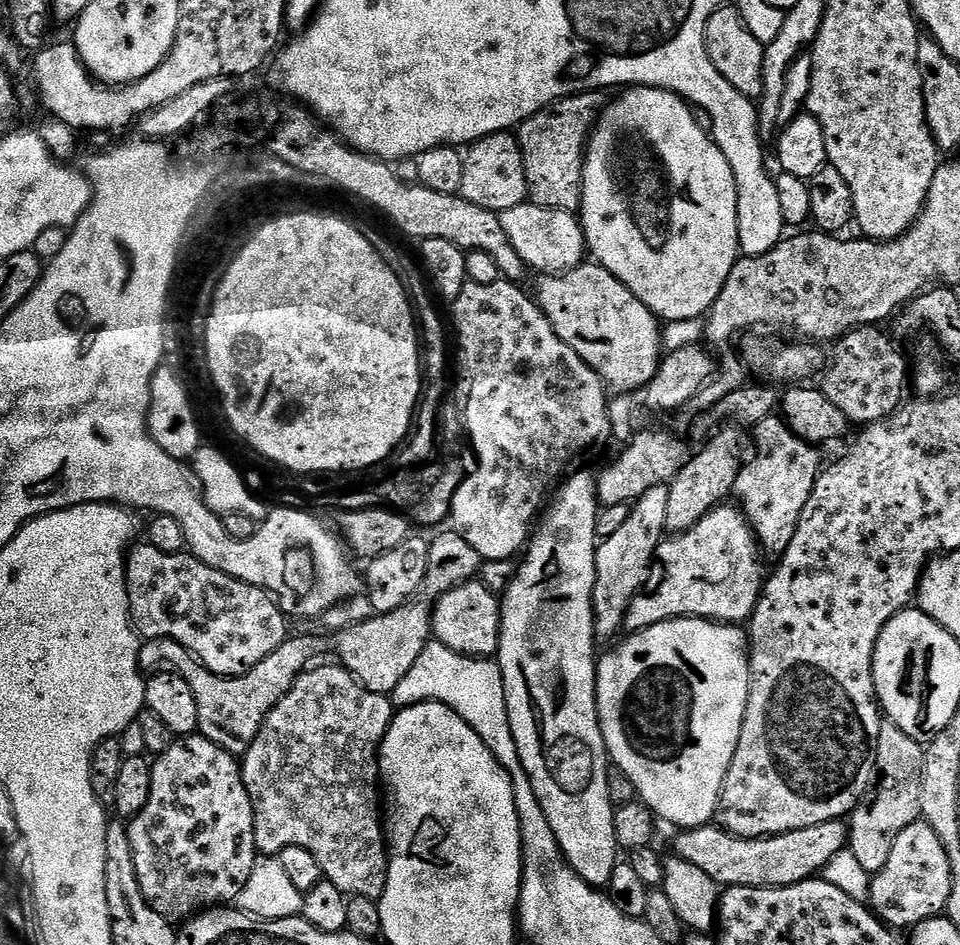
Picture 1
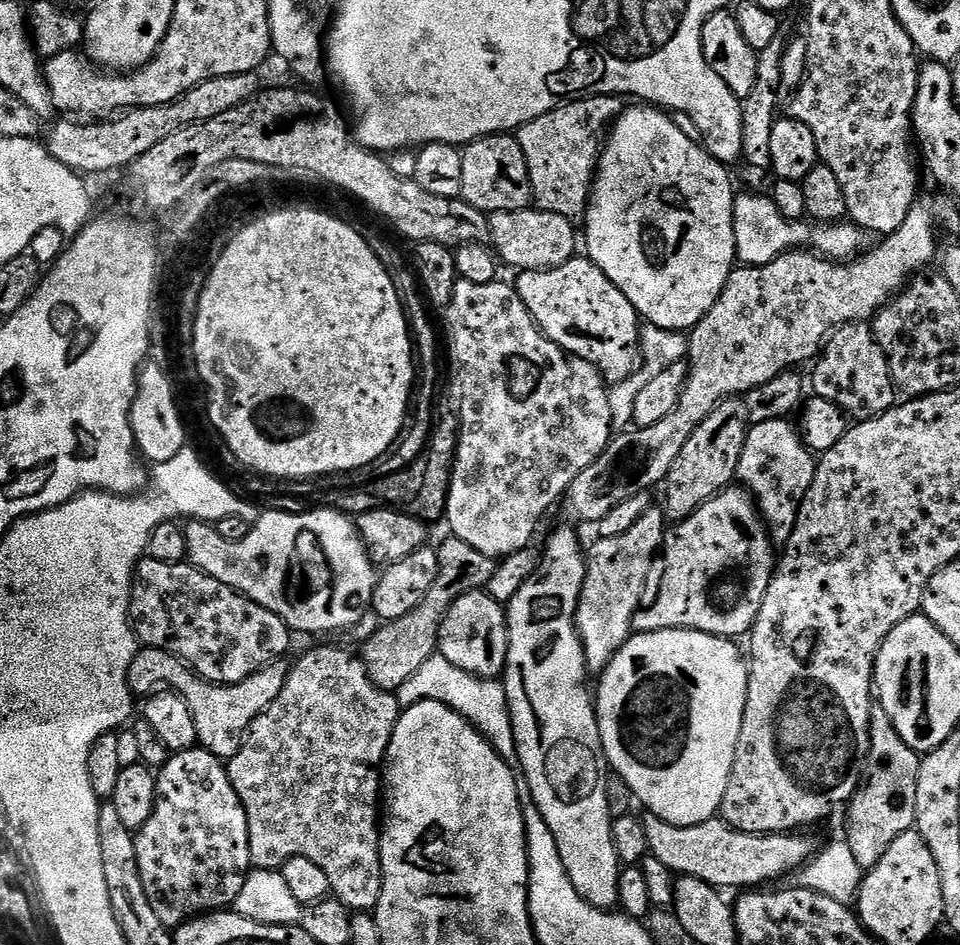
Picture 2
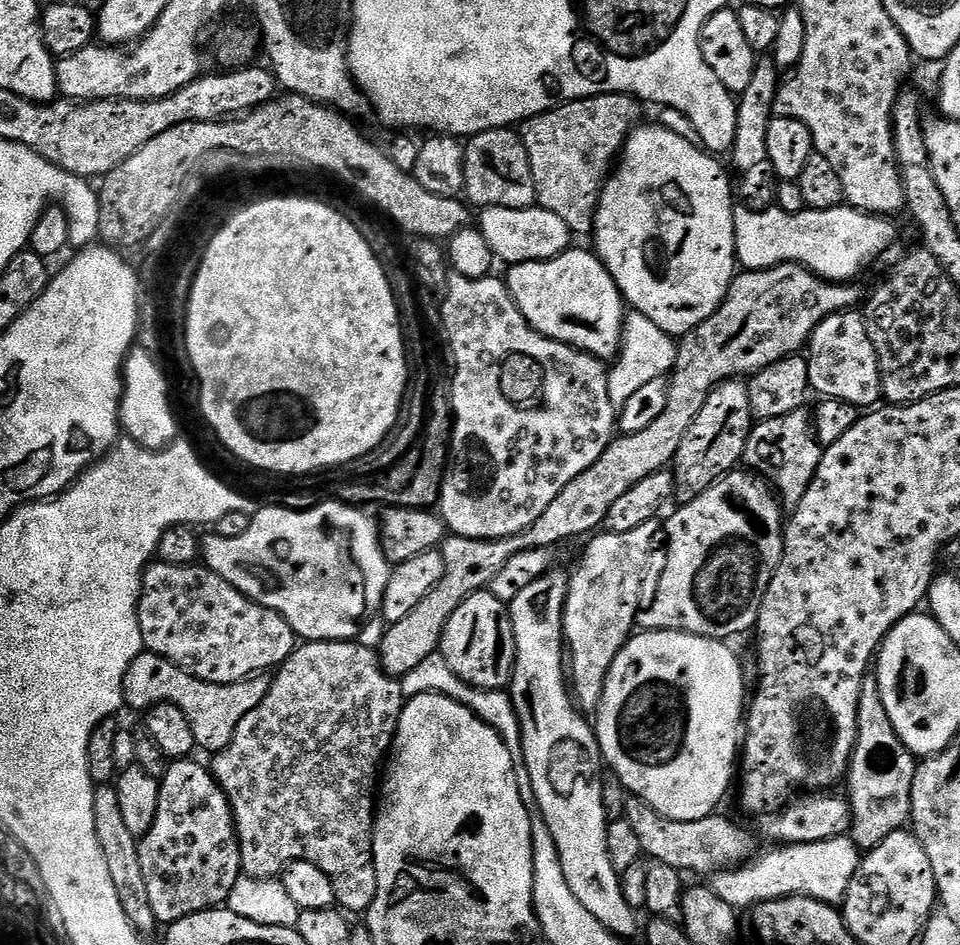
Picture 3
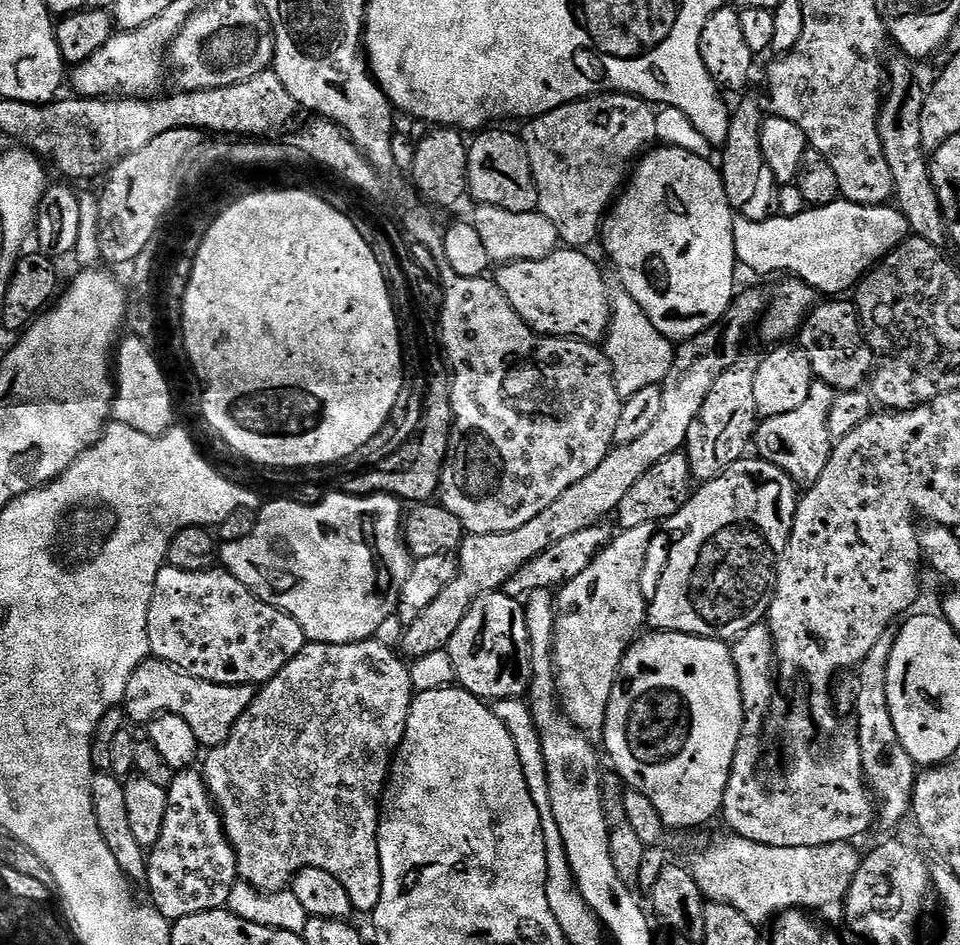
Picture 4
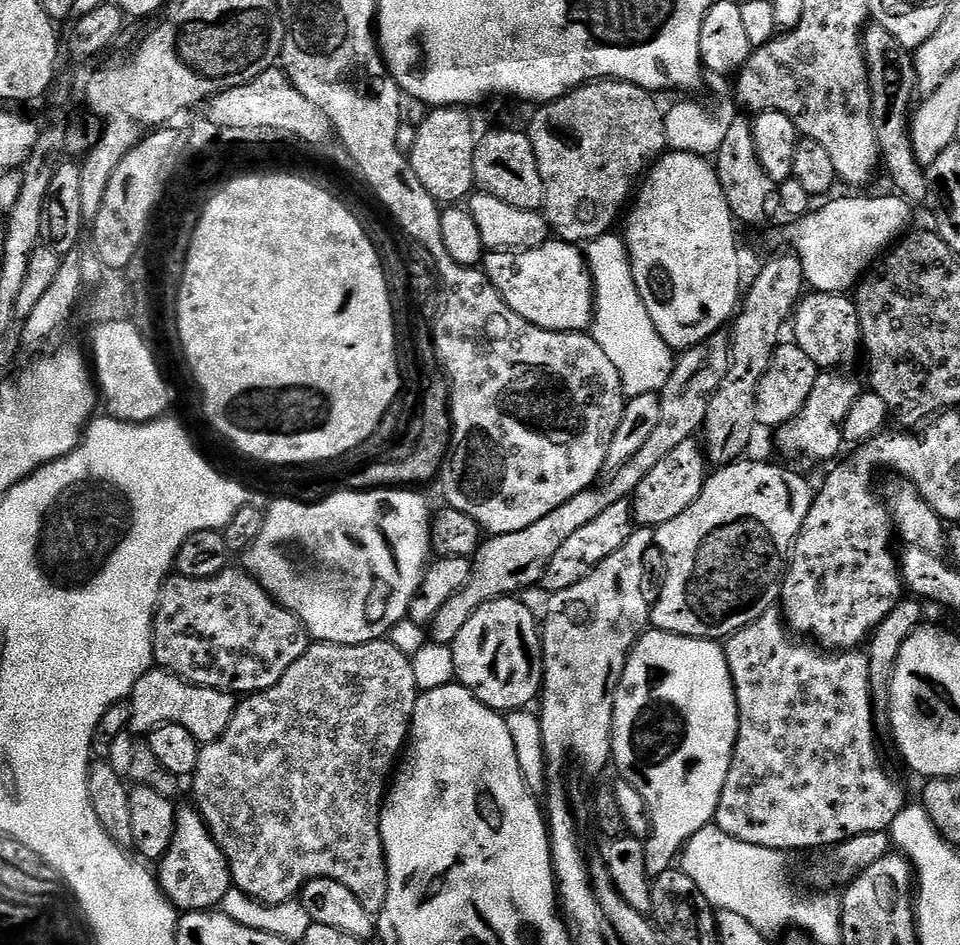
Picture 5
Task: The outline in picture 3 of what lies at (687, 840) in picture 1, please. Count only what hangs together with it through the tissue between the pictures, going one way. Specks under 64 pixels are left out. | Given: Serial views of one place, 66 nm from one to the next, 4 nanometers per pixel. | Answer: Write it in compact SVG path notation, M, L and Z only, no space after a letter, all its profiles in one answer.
M632 798L627 801L623 819L630 822L630 826L634 829L634 835L638 837L640 851L649 861L674 866L682 874L697 872L698 875L708 878L717 872L726 872L749 863L758 852L755 838L746 829L739 828L734 821L727 820L726 817L720 815L713 814L694 822L678 822L658 814L658 810L654 810L644 801Z

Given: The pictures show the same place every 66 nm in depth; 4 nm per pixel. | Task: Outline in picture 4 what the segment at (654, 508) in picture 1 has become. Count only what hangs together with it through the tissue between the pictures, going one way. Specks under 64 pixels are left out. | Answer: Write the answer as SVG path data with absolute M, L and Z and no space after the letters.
M647 524L646 526L638 526L634 530L623 530L619 534L613 535L612 541L598 553L594 558L594 562L590 562L590 566L586 566L586 570L582 570L582 574L578 574L578 578L574 578L570 583L559 589L554 596L554 630L552 631L552 667L556 674L556 695L560 702L560 707L568 721L574 725L577 730L585 734L603 733L604 723L606 722L606 710L610 702L610 694L616 685L616 679L620 673L620 663L623 662L624 656L628 652L634 641L641 635L642 629L646 624L646 592L644 596L644 563L648 560L648 547L652 544L658 532L657 525Z

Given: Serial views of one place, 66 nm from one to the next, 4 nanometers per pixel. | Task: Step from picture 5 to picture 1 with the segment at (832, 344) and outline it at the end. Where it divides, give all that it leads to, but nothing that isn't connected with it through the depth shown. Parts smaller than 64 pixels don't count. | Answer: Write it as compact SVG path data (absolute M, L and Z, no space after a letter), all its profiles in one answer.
M879 327L854 328L835 345L836 357L823 373L822 391L853 425L867 426L886 420L901 407L904 383L910 380L910 368L904 365L903 356L892 345L892 340Z

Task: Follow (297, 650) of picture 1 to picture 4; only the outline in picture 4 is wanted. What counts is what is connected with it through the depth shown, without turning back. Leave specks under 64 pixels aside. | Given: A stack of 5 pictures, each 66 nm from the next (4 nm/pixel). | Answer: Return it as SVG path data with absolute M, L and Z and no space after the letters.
M149 658L144 660L130 674L130 682L126 682L126 694L122 705L125 717L141 726L147 726L157 716L174 715L182 718L194 730L194 738L205 749L217 748L226 738L230 738L230 730L242 718L242 714L251 706L257 689L250 684L215 684L205 680L196 680L187 676L177 668L171 668L166 662Z

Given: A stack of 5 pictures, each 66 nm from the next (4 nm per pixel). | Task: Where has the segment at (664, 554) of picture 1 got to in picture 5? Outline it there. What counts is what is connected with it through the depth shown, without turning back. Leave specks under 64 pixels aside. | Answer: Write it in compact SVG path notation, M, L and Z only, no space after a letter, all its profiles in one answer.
M744 458L739 462L717 467L713 471L716 473L713 476L711 473L705 479L702 494L698 494L696 501L682 514L678 514L678 518L674 518L674 522L666 522L661 528L655 529L655 547L657 549L661 548L668 555L668 569L664 572L664 585L660 588L660 597L654 600L650 608L650 624L655 631L673 632L679 636L690 636L693 640L714 640L720 642L729 636L733 636L742 626L757 620L762 609L767 605L764 603L771 596L773 599L774 593L777 591L778 585L781 583L786 571L786 557L789 555L792 542L797 534L800 533L800 528L804 525L804 519L812 505L814 488L811 488L798 473L791 472L788 468L779 468L776 464L759 464L756 460L748 459Z

